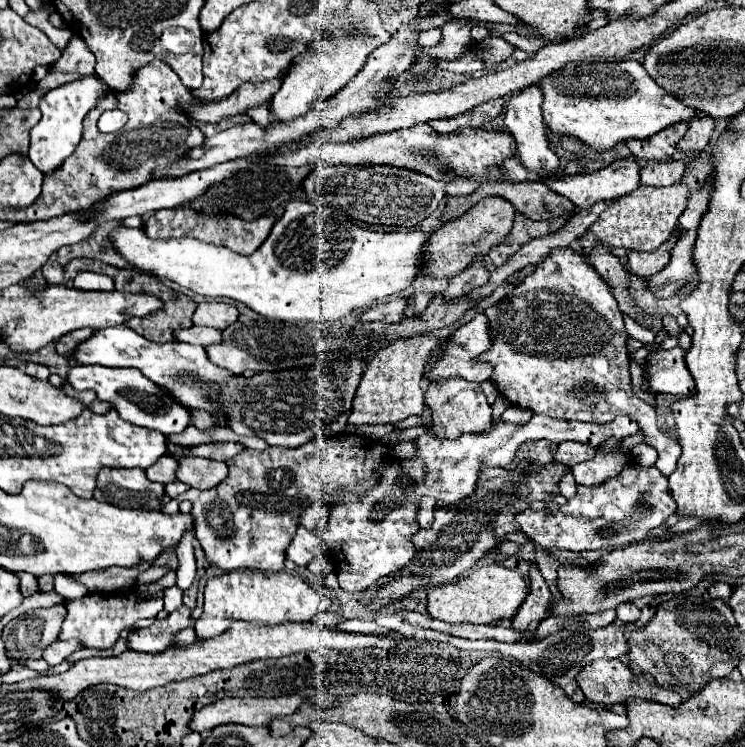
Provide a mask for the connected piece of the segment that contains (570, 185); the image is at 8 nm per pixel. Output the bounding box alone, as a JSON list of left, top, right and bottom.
[545,159,641,209]

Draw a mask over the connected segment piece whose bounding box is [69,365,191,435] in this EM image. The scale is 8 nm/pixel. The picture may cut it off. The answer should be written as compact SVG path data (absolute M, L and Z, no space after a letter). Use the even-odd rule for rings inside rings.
M73 365L69 371L69 383L73 383L73 387L77 387L79 391L93 389L101 401L111 403L113 409L119 413L119 417L133 425L155 429L161 431L163 435L181 433L185 427L191 425L191 413L181 403L177 403L171 395L167 395L161 387L157 387L157 383L147 379L139 369Z

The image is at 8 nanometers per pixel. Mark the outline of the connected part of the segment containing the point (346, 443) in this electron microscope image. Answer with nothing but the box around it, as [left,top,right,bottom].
[181,433,391,571]

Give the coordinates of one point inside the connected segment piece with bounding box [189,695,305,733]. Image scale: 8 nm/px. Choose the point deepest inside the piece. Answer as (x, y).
(255, 712)

